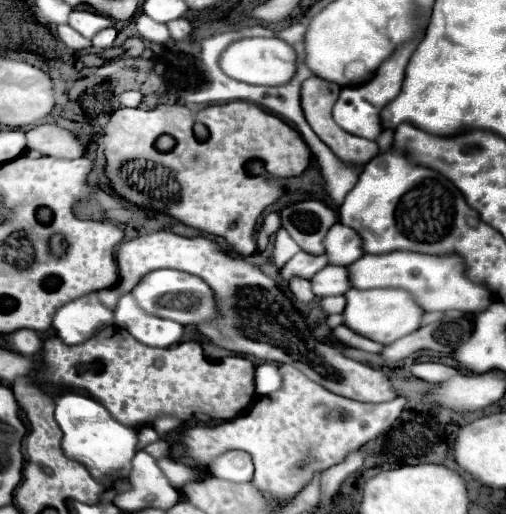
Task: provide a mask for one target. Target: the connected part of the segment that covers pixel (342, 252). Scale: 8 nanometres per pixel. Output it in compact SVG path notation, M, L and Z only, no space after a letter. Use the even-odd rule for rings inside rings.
M335 224L327 232L327 238L323 242L325 242L325 248L327 248L329 264L349 266L365 254L363 248L361 248L361 236L345 224ZM345 260L353 260L353 262L345 262Z

